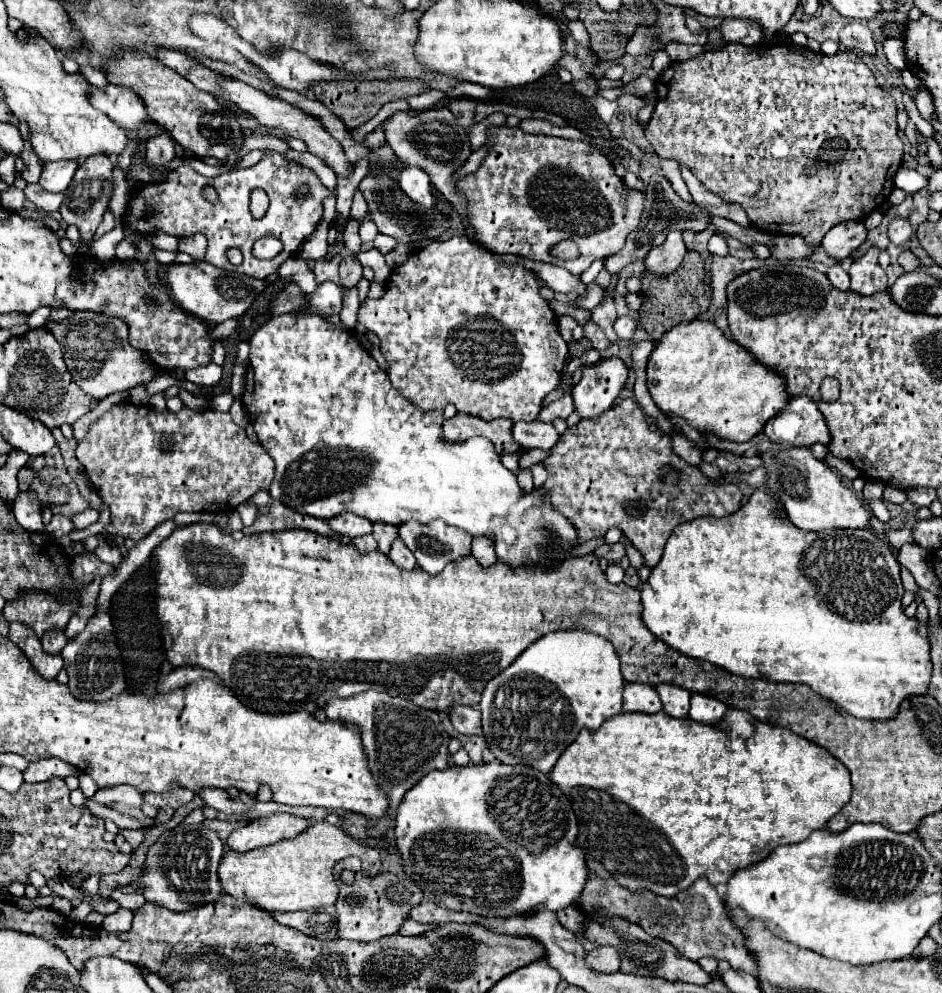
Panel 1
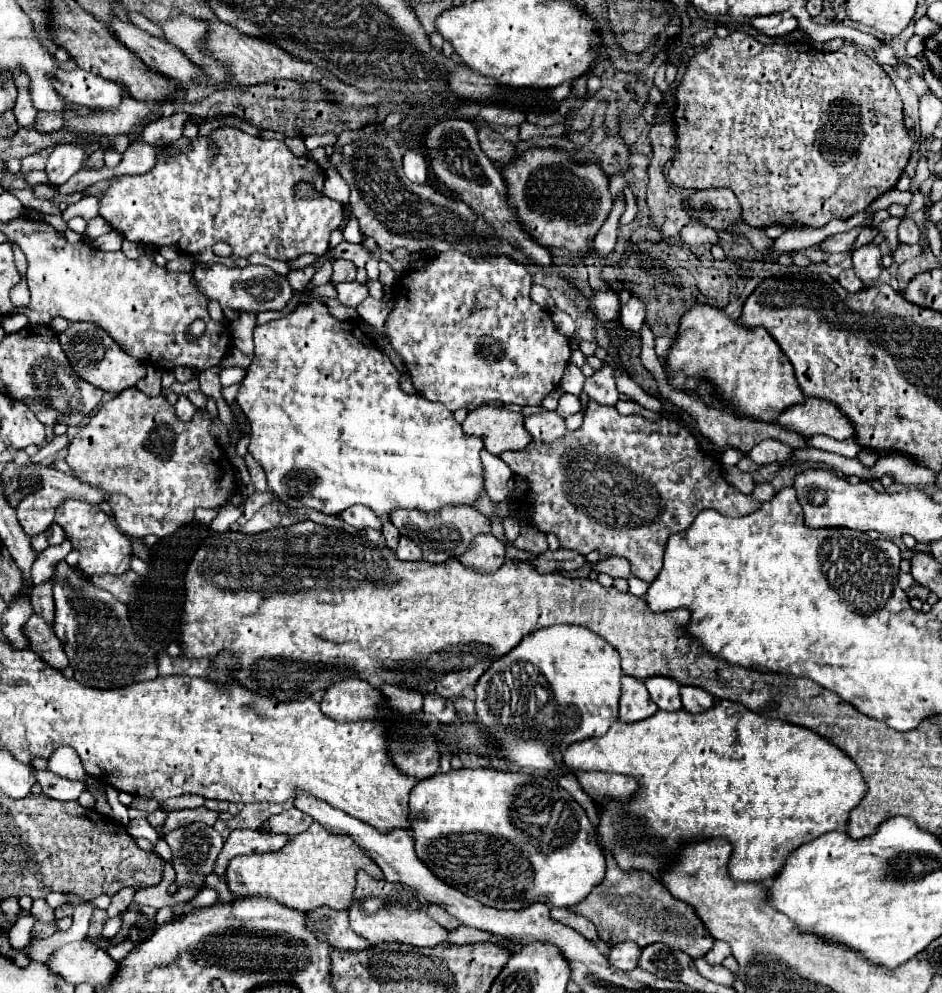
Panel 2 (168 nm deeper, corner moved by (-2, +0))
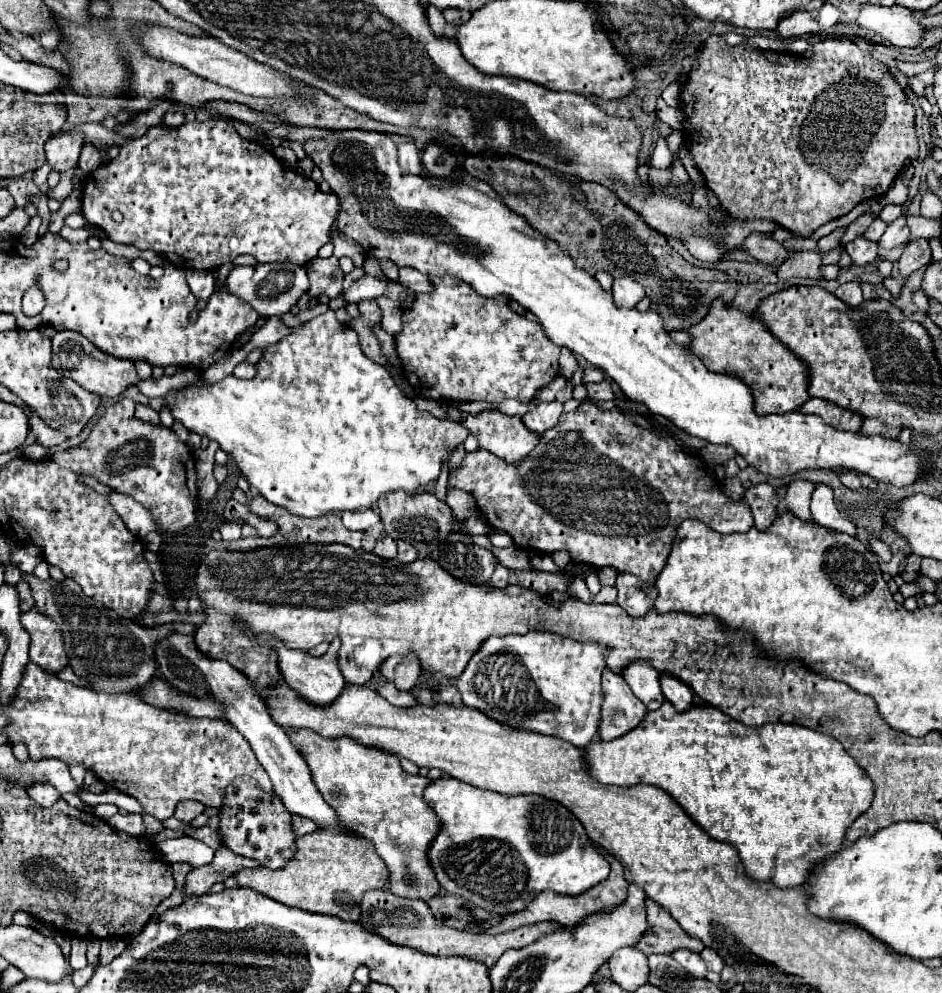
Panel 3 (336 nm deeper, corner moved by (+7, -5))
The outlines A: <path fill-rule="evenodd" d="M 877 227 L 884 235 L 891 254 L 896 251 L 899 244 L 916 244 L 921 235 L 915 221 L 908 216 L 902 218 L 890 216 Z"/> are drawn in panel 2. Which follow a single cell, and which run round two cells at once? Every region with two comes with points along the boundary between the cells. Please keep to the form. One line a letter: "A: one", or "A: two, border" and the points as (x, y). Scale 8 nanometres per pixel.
A: two, border (901, 218), (896, 227), (896, 236), (899, 243)

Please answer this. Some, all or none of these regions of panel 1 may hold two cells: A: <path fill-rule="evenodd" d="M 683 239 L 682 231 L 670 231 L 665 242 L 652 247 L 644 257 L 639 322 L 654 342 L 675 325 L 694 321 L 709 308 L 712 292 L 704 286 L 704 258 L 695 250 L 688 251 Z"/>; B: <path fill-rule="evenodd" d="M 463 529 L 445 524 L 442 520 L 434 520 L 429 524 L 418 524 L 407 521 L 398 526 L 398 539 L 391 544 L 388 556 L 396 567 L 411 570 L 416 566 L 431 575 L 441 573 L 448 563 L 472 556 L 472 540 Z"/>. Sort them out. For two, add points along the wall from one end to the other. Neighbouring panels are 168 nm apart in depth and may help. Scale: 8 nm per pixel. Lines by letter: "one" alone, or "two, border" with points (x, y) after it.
A: two, border (687, 250), (676, 270), (664, 279), (661, 280), (650, 273), (644, 272)
B: two, border (398, 538), (412, 553), (418, 565)

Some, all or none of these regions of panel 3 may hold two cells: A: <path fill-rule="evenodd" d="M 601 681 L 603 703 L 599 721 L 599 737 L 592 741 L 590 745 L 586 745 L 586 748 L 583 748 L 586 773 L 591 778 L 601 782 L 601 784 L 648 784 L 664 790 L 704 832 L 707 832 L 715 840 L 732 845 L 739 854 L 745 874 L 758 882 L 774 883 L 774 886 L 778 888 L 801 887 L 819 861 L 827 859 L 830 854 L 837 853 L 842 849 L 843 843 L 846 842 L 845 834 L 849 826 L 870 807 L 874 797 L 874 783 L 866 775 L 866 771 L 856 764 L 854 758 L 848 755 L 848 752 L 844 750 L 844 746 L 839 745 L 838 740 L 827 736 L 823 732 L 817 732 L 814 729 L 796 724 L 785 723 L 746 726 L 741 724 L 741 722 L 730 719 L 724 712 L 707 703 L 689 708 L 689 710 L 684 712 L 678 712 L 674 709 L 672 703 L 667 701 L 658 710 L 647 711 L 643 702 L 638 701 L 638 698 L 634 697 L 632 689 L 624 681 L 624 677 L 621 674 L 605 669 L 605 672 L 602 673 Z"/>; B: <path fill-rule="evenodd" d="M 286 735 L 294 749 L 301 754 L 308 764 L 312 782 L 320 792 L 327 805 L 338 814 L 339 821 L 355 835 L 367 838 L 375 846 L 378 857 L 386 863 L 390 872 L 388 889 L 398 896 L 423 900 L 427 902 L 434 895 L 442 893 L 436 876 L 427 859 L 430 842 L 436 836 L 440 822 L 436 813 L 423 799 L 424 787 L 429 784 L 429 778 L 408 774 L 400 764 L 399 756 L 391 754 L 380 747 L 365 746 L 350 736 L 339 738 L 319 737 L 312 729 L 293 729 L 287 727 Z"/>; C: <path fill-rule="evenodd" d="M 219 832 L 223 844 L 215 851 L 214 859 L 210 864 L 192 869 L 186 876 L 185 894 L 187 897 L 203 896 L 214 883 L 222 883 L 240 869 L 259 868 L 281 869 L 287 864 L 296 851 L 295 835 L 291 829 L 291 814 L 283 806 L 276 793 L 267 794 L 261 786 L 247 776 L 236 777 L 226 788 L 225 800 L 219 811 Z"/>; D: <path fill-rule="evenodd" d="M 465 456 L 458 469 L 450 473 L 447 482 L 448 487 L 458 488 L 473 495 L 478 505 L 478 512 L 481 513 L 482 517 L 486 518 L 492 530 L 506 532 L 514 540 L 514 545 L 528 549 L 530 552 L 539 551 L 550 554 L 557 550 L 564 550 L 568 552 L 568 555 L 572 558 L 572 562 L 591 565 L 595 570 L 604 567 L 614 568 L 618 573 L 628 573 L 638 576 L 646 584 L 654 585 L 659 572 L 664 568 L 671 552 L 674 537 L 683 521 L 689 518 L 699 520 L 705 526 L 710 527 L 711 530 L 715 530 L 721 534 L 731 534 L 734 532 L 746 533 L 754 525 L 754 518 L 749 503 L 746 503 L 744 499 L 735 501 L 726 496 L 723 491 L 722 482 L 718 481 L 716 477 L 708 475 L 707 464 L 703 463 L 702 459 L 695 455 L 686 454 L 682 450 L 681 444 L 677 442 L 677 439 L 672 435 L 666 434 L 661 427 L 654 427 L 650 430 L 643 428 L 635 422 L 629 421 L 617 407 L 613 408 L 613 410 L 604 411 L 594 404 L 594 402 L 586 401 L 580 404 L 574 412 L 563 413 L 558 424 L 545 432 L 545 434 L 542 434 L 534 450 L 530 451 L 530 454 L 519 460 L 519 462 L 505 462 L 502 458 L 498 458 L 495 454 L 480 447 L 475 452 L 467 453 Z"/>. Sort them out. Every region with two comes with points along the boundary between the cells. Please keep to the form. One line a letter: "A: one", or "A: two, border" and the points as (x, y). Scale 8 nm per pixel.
A: two, border (647, 711), (641, 720), (626, 733), (612, 740), (598, 739)
B: one
C: two, border (222, 845), (240, 855), (252, 857), (259, 864)
D: one

